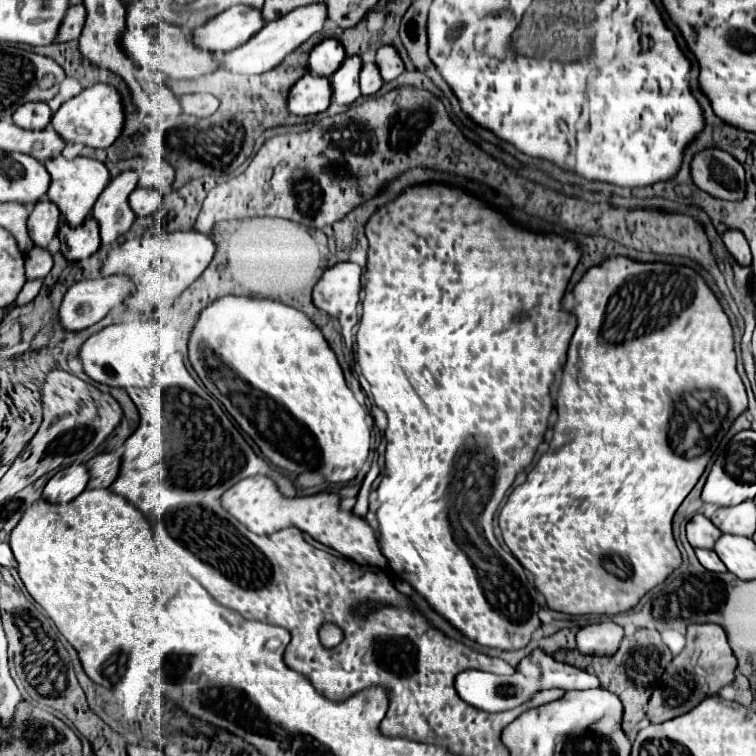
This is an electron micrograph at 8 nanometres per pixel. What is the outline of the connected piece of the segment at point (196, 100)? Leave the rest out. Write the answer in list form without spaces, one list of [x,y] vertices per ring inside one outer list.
[[[191,93],[191,95],[183,95],[179,97],[181,109],[187,115],[195,115],[195,117],[209,117],[219,109],[219,99],[211,93]]]

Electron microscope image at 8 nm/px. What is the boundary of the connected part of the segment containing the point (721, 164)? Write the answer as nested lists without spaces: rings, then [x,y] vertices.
[[[711,147],[691,159],[693,183],[719,199],[737,201],[745,197],[745,171],[737,159],[723,149]]]

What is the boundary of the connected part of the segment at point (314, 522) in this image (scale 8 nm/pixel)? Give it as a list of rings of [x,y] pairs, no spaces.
[[[253,475],[229,487],[221,497],[221,505],[253,533],[271,535],[285,527],[297,527],[309,533],[313,539],[321,541],[323,545],[333,547],[343,557],[353,559],[355,563],[361,563],[361,565],[369,563],[381,569],[389,567],[385,555],[381,553],[381,545],[377,543],[377,531],[363,517],[357,517],[351,511],[343,511],[341,497],[337,493],[315,493],[309,497],[283,497],[277,485],[269,477]]]

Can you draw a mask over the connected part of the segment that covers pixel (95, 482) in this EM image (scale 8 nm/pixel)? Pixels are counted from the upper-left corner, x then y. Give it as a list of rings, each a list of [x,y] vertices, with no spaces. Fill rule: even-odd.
[[[121,449],[111,451],[111,453],[99,453],[91,457],[87,461],[87,469],[91,475],[87,489],[109,487],[119,475],[119,467],[121,467]]]

